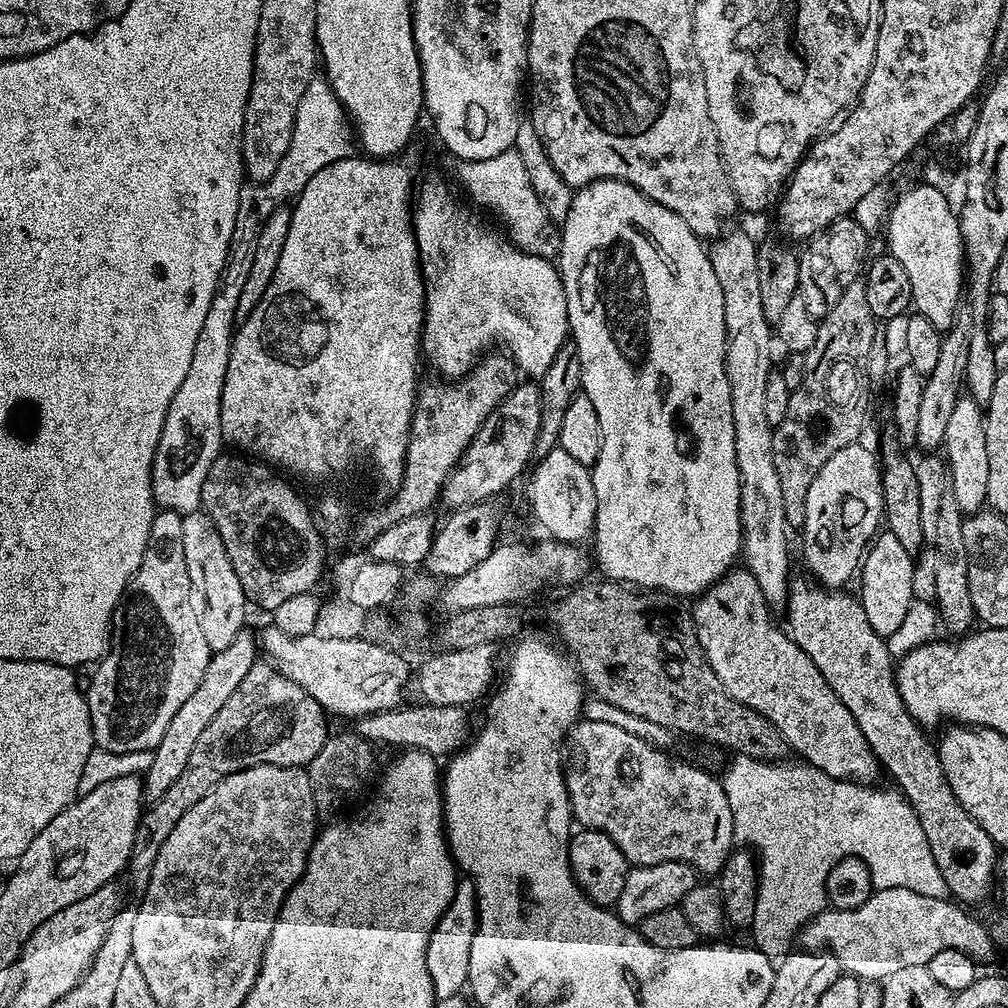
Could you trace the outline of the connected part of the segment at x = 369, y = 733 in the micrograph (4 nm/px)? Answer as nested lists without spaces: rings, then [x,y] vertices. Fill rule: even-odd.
[[[421,703],[420,708],[406,708],[399,706],[388,712],[370,713],[355,721],[354,730],[363,740],[373,745],[393,744],[396,750],[423,750],[433,754],[440,752],[455,753],[465,747],[470,739],[468,720],[464,717],[463,707],[451,704],[438,706],[437,704]]]

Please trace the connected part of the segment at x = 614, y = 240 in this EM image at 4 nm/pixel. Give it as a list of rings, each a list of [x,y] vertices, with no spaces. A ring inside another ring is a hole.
[[[595,180],[590,182],[584,188],[575,189],[572,197],[572,205],[569,212],[562,221],[562,235],[560,238],[560,250],[558,253],[558,271],[560,280],[564,283],[566,290],[566,310],[568,311],[568,330],[571,343],[576,345],[578,362],[580,363],[580,387],[582,394],[590,398],[594,405],[594,414],[598,414],[598,426],[602,434],[602,446],[598,458],[590,465],[593,478],[594,491],[597,494],[597,514],[596,525],[594,529],[594,539],[596,538],[596,564],[605,572],[609,581],[631,586],[636,590],[655,590],[663,592],[673,598],[679,596],[689,596],[695,598],[704,592],[708,587],[720,579],[737,563],[738,557],[742,552],[742,537],[740,535],[740,475],[738,474],[738,462],[734,454],[734,414],[730,410],[730,382],[724,369],[724,345],[728,339],[726,334],[726,318],[724,317],[724,303],[722,302],[722,286],[718,286],[718,274],[714,274],[712,269],[712,257],[707,247],[703,248],[701,237],[695,236],[666,206],[656,204],[648,196],[643,196],[633,184],[627,184],[625,180]]]

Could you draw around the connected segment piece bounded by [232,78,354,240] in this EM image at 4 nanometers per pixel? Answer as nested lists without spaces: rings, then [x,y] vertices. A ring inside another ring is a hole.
[[[313,78],[310,86],[306,86],[306,94],[302,94],[302,102],[298,102],[298,114],[294,118],[294,130],[290,138],[290,150],[286,150],[286,158],[278,162],[278,170],[274,170],[266,183],[241,187],[238,218],[234,222],[232,236],[244,236],[244,240],[256,238],[262,223],[276,208],[287,205],[299,196],[306,182],[310,182],[310,178],[314,178],[318,170],[349,155],[353,151],[352,144],[354,148],[349,117],[337,96],[332,93],[332,87],[328,85],[327,79]]]

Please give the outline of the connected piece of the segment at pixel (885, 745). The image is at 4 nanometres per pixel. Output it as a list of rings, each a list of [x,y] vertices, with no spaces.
[[[793,579],[788,585],[788,635],[812,659],[814,666],[818,666],[822,678],[826,678],[830,690],[838,694],[842,706],[854,714],[854,722],[858,722],[858,728],[880,761],[881,769],[896,779],[895,787],[908,801],[914,814],[918,814],[918,822],[922,822],[922,830],[926,830],[930,852],[934,854],[934,862],[938,862],[938,870],[942,870],[942,878],[946,878],[949,893],[964,906],[982,903],[994,892],[994,881],[998,876],[998,845],[986,830],[982,830],[982,826],[978,826],[978,822],[974,822],[974,818],[970,818],[970,814],[966,814],[966,810],[962,810],[962,802],[954,798],[954,790],[950,790],[950,782],[946,782],[946,774],[942,772],[937,745],[928,741],[929,733],[921,728],[902,702],[896,685],[894,657],[888,651],[887,639],[870,626],[866,610],[855,595],[847,596],[847,591],[825,588],[815,579],[807,579]]]

